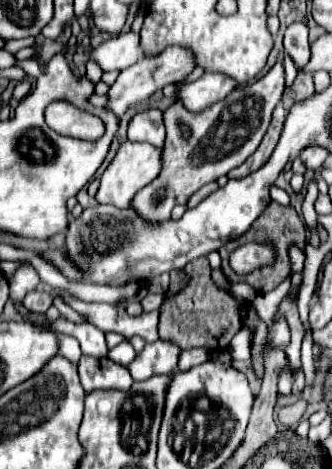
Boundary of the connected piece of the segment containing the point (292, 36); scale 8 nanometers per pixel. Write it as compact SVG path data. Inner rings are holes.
M302 22L290 24L284 34L284 50L298 66L298 72L306 66L306 60L310 60L310 42L308 42L308 26Z

